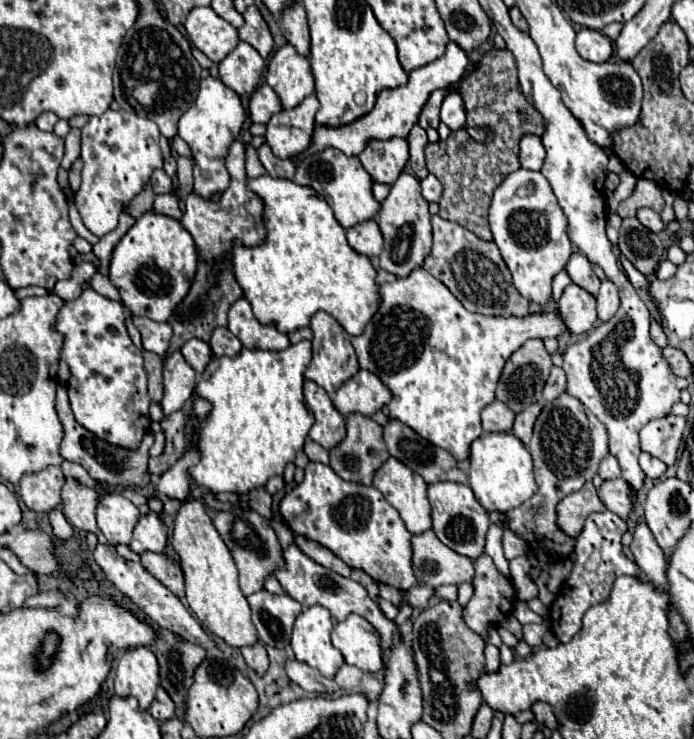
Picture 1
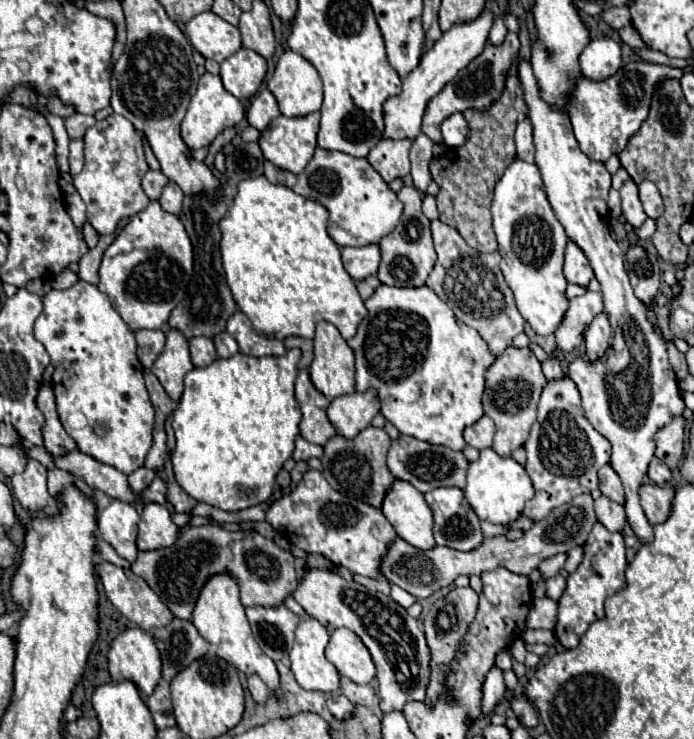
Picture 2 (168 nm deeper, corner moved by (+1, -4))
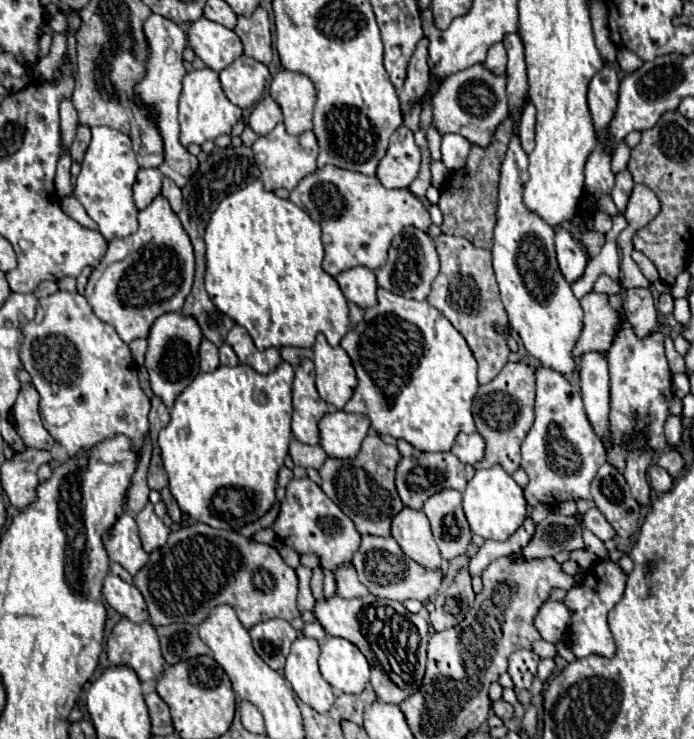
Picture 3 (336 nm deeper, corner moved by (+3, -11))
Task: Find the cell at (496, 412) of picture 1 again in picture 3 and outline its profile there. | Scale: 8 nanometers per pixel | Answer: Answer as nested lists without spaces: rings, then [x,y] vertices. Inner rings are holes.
[[[460,432],[456,438],[456,444],[452,446],[452,454],[456,454],[466,464],[480,462],[484,456],[484,450],[486,450],[486,442],[482,440],[482,436],[478,436],[478,432],[474,434]]]

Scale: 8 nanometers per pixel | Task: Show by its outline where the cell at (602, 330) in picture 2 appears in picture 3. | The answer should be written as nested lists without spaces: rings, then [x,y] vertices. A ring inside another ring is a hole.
[[[604,352],[582,354],[580,386],[588,420],[594,432],[602,438],[608,434],[608,410],[610,410],[610,384]]]

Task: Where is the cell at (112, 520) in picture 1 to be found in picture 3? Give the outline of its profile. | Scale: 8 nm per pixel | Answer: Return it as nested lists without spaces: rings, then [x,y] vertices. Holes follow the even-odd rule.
[[[126,510],[104,534],[104,548],[110,560],[122,564],[132,576],[148,562],[148,554],[140,546],[136,522]]]

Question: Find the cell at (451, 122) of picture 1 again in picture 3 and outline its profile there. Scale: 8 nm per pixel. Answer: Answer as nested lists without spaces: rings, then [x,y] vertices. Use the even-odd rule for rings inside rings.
[[[444,134],[442,136],[442,162],[444,162],[444,166],[448,170],[464,168],[470,146],[472,144],[460,134]]]

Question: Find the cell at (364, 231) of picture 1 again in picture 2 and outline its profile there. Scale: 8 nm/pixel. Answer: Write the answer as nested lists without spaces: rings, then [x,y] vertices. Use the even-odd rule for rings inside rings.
[[[366,245],[366,247],[344,247],[342,249],[342,263],[346,273],[354,281],[362,281],[370,275],[376,275],[380,265],[380,247]]]

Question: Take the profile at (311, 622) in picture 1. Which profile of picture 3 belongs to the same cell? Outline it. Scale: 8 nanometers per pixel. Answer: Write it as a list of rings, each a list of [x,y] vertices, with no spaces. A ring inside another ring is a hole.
[[[296,638],[286,658],[284,676],[298,698],[316,712],[328,712],[334,704],[332,686],[324,680],[318,668],[320,646],[314,638]]]

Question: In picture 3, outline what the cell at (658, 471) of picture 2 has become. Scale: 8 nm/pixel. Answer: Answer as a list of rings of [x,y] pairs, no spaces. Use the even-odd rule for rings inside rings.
[[[652,462],[648,468],[648,480],[656,492],[668,492],[670,484],[672,484],[670,474],[664,468],[660,468],[656,462]]]

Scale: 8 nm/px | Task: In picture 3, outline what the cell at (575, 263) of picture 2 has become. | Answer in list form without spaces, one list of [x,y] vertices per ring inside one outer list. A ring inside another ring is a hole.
[[[564,228],[556,230],[556,252],[558,252],[558,264],[568,284],[576,282],[588,264],[588,256],[582,250],[582,246],[572,238],[572,234]]]

